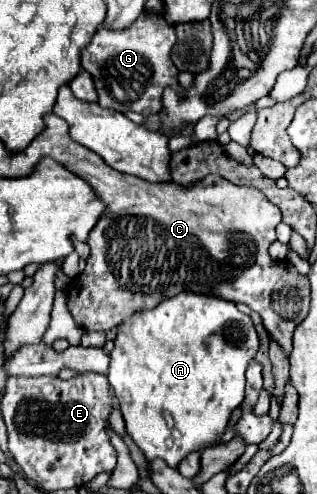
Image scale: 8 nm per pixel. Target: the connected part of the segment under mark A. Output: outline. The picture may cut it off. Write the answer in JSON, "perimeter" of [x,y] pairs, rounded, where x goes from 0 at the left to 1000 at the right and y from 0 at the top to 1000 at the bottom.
{"perimeter":[[[562,593],[530,609],[505,609],[486,626],[397,646],[372,662],[347,715],[341,771],[379,816],[397,877],[454,913],[461,929],[479,933],[505,925],[536,945],[562,945],[593,917],[681,901],[719,868],[732,832],[770,812],[770,755],[808,711],[814,674],[789,638],[770,638],[738,613],[688,601]]]}

